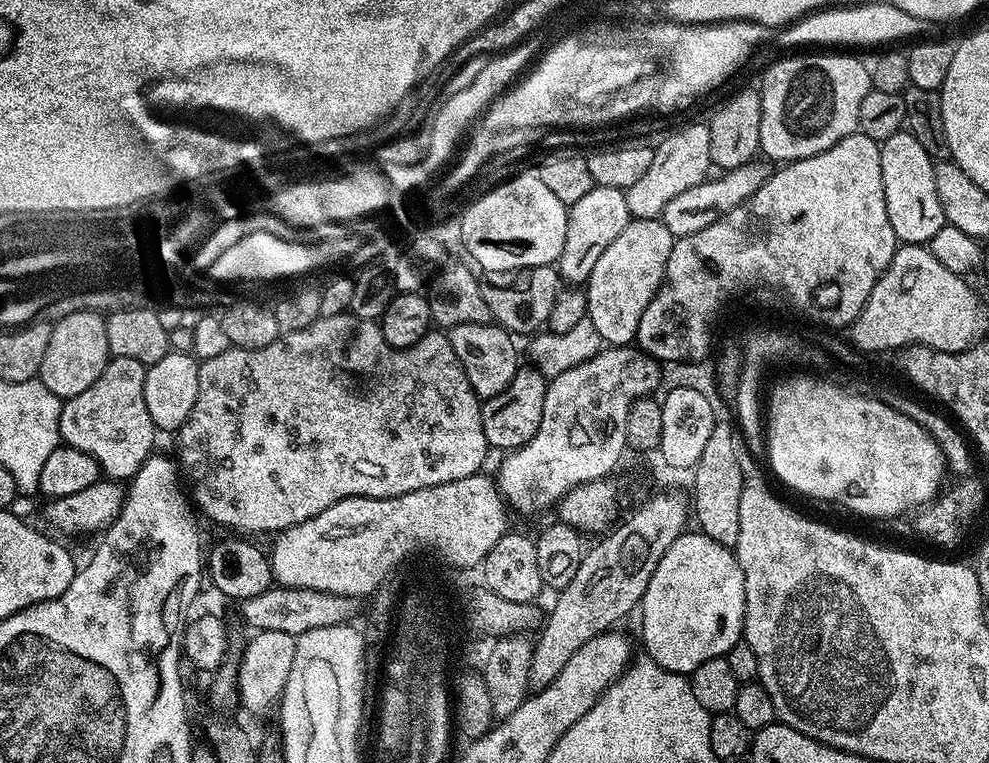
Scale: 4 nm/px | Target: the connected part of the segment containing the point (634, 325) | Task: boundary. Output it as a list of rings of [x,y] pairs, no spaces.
[[[629,219],[626,230],[602,250],[602,258],[588,275],[586,293],[588,310],[586,319],[594,322],[601,341],[608,346],[628,346],[635,341],[642,310],[650,306],[661,284],[664,283],[666,262],[670,258],[674,238],[663,219]]]

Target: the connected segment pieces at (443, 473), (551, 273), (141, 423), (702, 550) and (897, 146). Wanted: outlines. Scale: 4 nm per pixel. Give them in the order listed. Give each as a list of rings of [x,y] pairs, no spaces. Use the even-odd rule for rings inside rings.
[[[343,312],[337,316],[321,316],[306,326],[306,330],[283,333],[270,342],[270,346],[262,346],[258,350],[229,346],[222,354],[199,361],[199,365],[198,398],[194,402],[194,410],[190,410],[190,418],[186,418],[186,422],[178,429],[178,464],[183,475],[192,479],[190,496],[195,507],[201,513],[204,511],[214,523],[233,528],[236,534],[279,534],[290,526],[322,514],[322,510],[334,506],[334,502],[351,496],[390,498],[410,494],[410,490],[422,490],[426,486],[438,486],[442,482],[474,476],[483,469],[480,467],[490,455],[486,434],[482,434],[481,397],[470,386],[466,370],[462,370],[462,362],[458,362],[458,354],[454,354],[454,346],[450,346],[447,335],[440,330],[430,330],[421,340],[414,342],[414,346],[395,348],[386,342],[377,321],[359,320],[357,316]]]
[[[551,264],[519,268],[517,272],[497,272],[480,285],[482,298],[490,308],[493,321],[508,332],[536,334],[547,325],[556,295],[562,289],[562,277]]]
[[[112,356],[94,386],[63,401],[60,409],[60,438],[67,447],[93,456],[100,471],[113,482],[128,482],[153,455],[158,430],[146,410],[145,364],[138,358]]]
[[[685,530],[672,543],[670,550],[662,554],[662,562],[658,562],[650,586],[646,586],[646,594],[638,605],[639,616],[643,651],[666,670],[691,674],[702,666],[702,662],[728,655],[728,651],[742,640],[744,630],[744,575],[735,551],[714,542],[714,538],[705,532]]]
[[[907,130],[895,132],[883,140],[880,144],[880,157],[886,214],[890,218],[890,226],[894,226],[897,241],[901,245],[927,245],[946,223],[942,202],[938,202],[938,190],[934,186],[936,164],[933,158],[922,148],[914,134]]]

